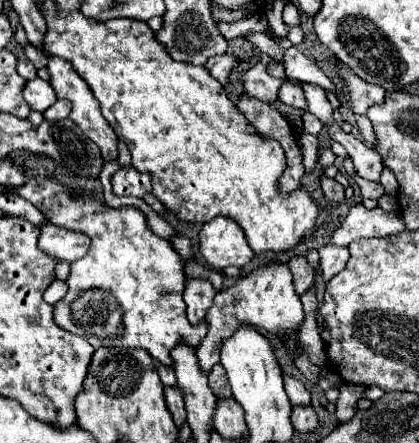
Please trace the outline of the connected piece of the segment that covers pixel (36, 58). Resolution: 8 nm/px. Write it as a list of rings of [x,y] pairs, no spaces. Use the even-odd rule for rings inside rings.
[[[25,45],[25,47],[23,47],[23,53],[25,53],[25,57],[27,57],[37,69],[47,65],[47,57],[45,57],[37,47],[33,47],[33,45]]]

